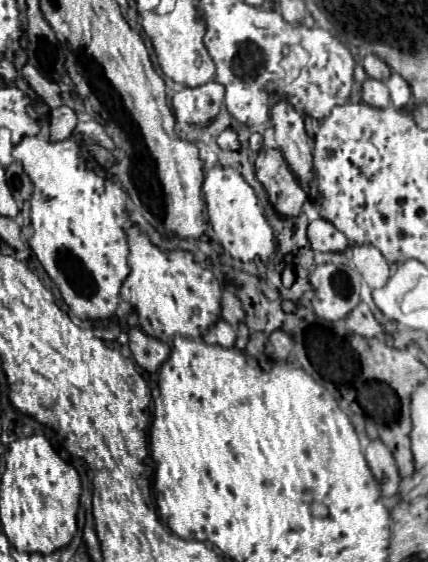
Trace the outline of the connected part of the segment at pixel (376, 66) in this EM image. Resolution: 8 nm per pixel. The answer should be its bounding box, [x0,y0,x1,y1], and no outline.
[363,54,391,82]

